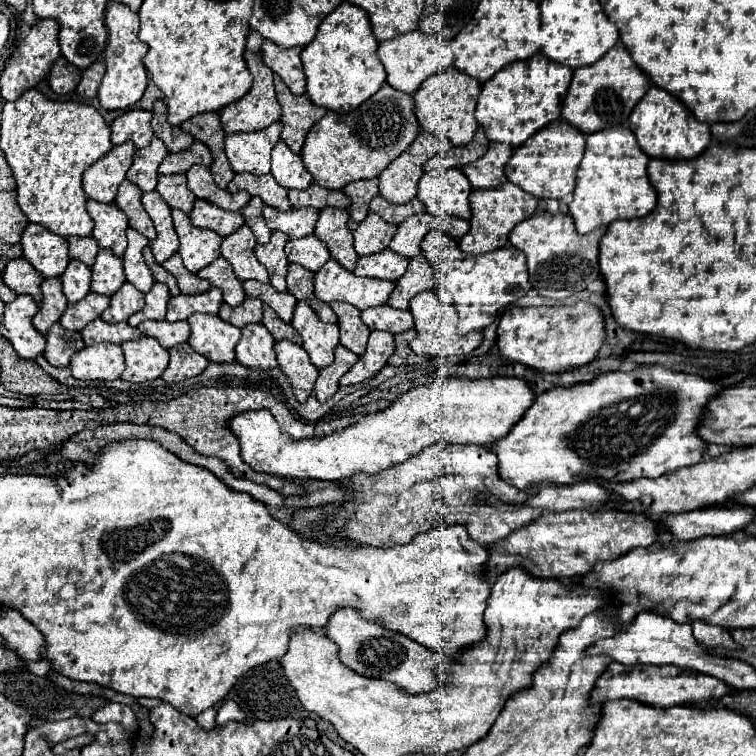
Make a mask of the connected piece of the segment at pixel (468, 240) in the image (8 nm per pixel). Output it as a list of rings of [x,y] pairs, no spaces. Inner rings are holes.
[[[506,182],[504,186],[494,190],[472,190],[468,199],[471,209],[471,218],[468,220],[470,230],[458,240],[458,246],[470,254],[484,254],[502,248],[508,242],[508,234],[512,232],[512,228],[518,222],[530,218],[538,206],[538,200],[534,196],[524,192],[520,186],[514,186],[512,182]]]

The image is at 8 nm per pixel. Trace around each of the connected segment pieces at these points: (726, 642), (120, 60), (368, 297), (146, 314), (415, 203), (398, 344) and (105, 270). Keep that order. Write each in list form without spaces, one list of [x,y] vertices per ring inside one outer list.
[[[698,620],[692,624],[692,630],[694,630],[694,638],[704,646],[726,646],[726,648],[736,646],[732,636],[720,626],[710,626],[710,624]]]
[[[110,4],[106,10],[106,28],[108,28],[108,46],[104,50],[104,62],[106,62],[106,74],[102,78],[98,100],[104,110],[124,110],[132,104],[136,104],[148,84],[148,74],[142,64],[144,54],[148,52],[148,46],[138,40],[138,14],[134,14],[128,6],[122,4]]]
[[[330,258],[314,274],[314,294],[326,304],[340,300],[356,306],[358,310],[366,310],[386,304],[392,290],[394,282],[378,278],[358,278],[352,272],[344,270],[334,258]]]
[[[154,284],[146,294],[146,306],[128,318],[130,326],[138,326],[144,320],[162,320],[166,316],[166,304],[170,300],[170,292],[164,284]]]
[[[374,196],[370,202],[370,212],[378,214],[382,220],[390,222],[390,224],[402,224],[408,216],[412,214],[420,214],[424,212],[424,204],[420,200],[410,200],[406,204],[390,204],[386,202],[382,196]]]
[[[403,333],[395,335],[395,350],[390,356],[390,366],[402,366],[402,364],[421,364],[428,360],[428,357],[418,356],[410,350],[409,342],[406,342]]]
[[[100,250],[92,266],[90,290],[96,294],[112,296],[124,282],[126,278],[124,278],[124,268],[122,268],[122,258],[114,256],[110,250]]]

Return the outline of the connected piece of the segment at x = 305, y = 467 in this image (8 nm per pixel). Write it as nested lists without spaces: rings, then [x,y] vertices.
[[[438,378],[432,384],[410,388],[386,410],[366,414],[356,424],[320,438],[288,438],[268,410],[236,414],[228,420],[228,428],[240,442],[242,460],[256,472],[266,472],[278,478],[316,478],[336,482],[358,472],[370,476],[378,474],[408,460],[434,442],[490,446],[510,432],[530,402],[534,402],[534,394],[520,378]]]

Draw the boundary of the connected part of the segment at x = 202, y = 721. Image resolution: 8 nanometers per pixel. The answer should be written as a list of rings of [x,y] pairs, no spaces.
[[[206,708],[206,712],[200,712],[196,716],[196,722],[204,728],[204,730],[212,730],[216,726],[216,708]]]

